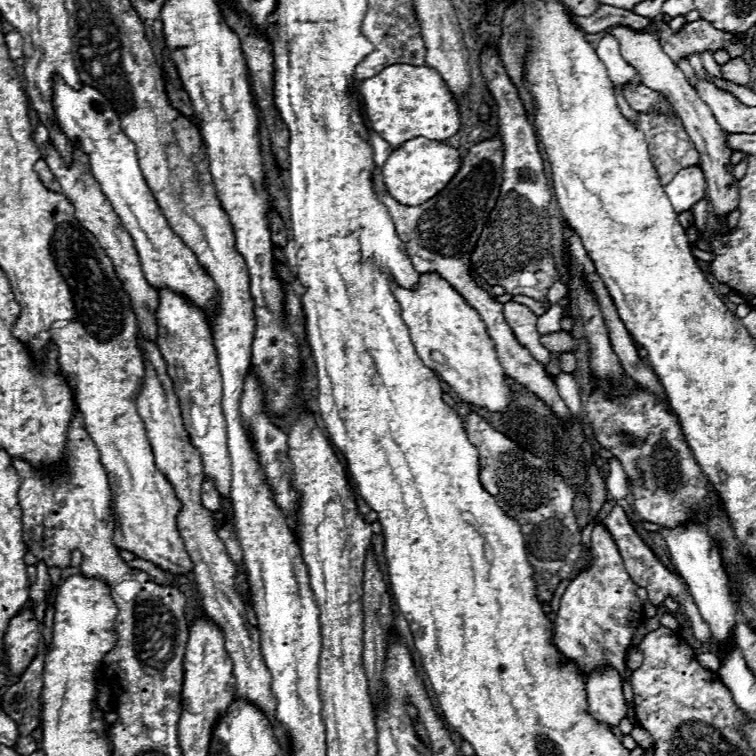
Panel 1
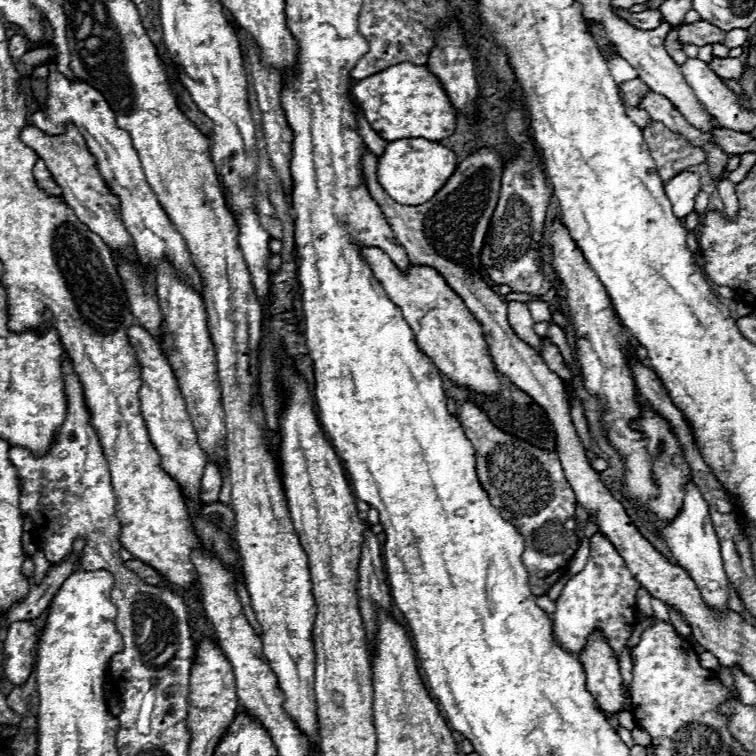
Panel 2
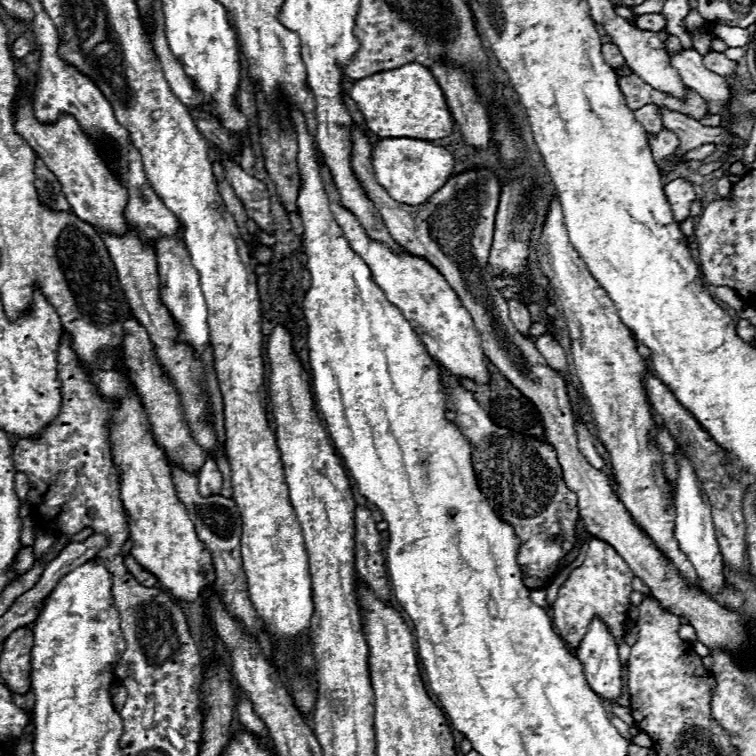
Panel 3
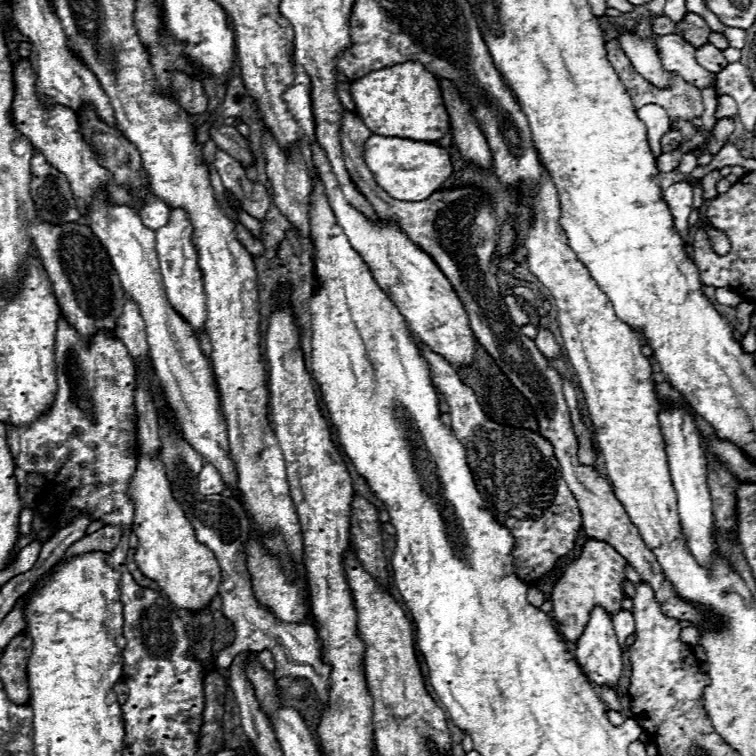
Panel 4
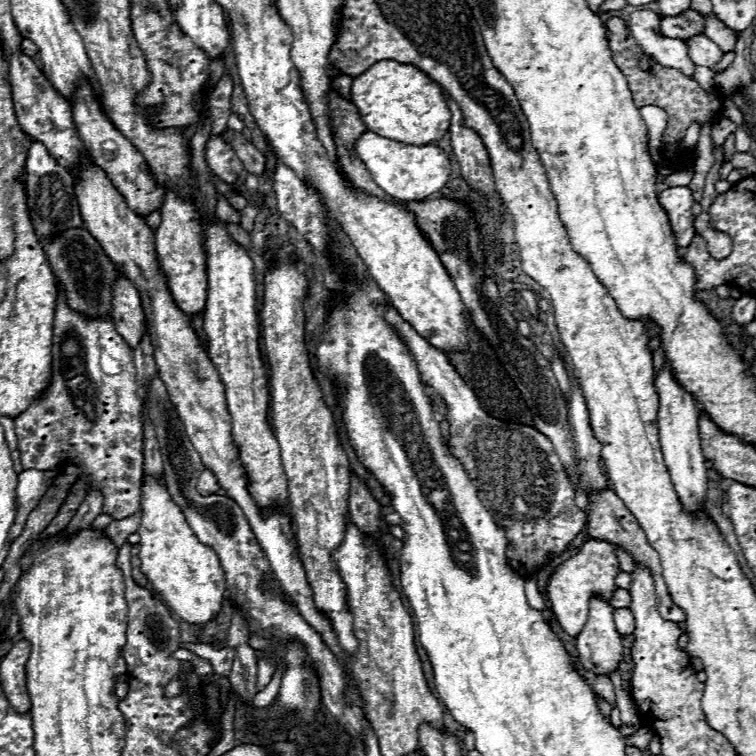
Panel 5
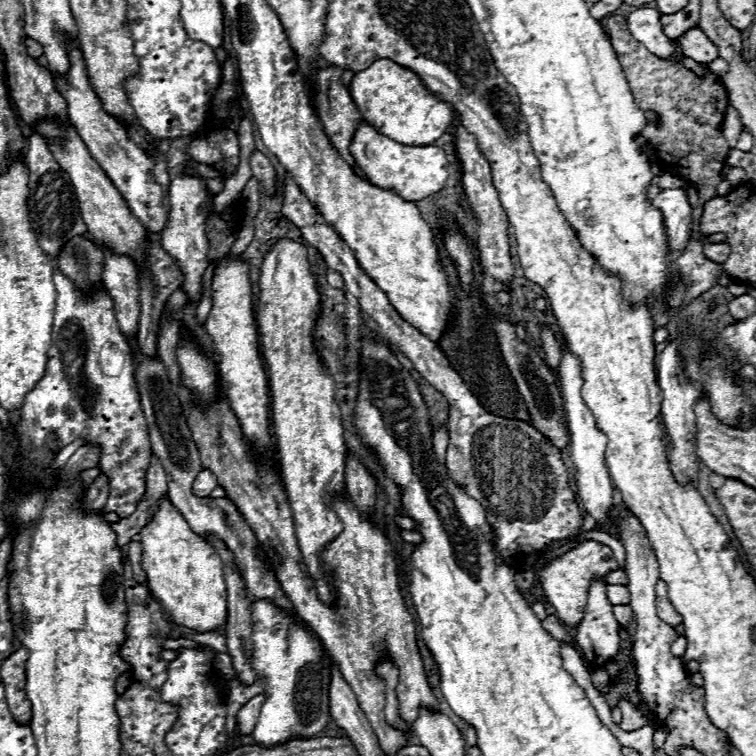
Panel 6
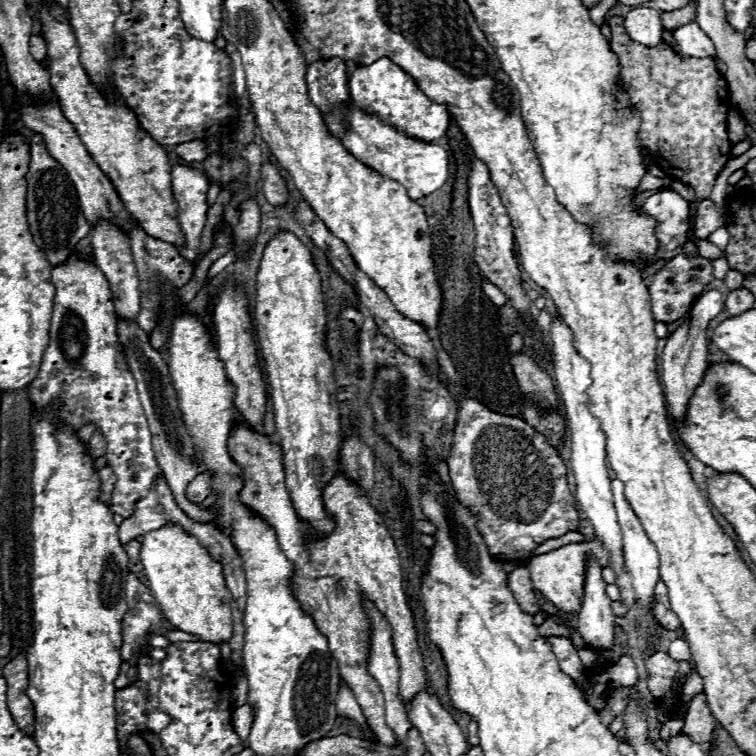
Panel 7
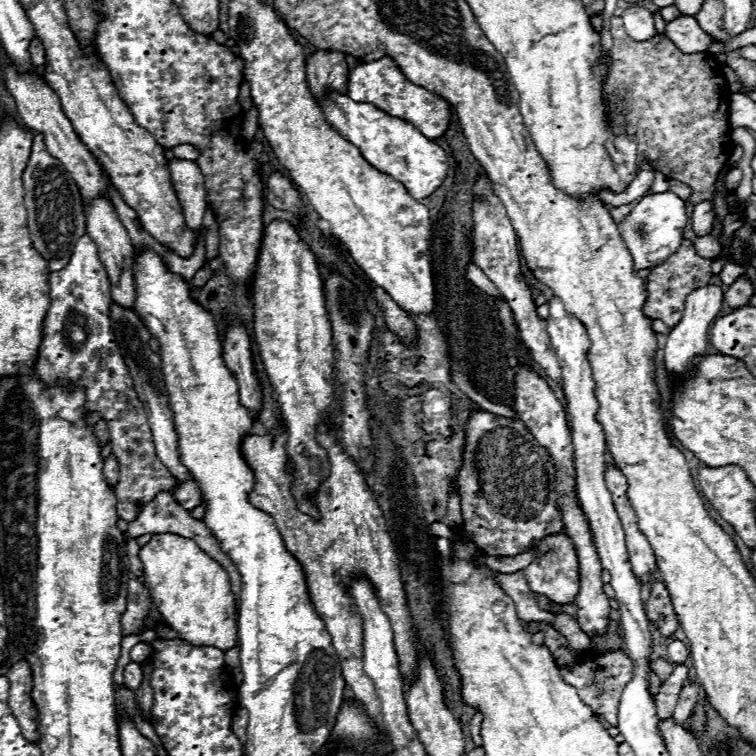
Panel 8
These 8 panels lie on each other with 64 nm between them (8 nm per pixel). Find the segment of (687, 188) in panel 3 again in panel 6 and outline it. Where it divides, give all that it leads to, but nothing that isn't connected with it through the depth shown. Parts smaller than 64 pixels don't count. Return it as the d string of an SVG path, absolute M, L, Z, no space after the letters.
M672 188L662 190L652 198L652 206L662 212L666 236L668 236L668 248L670 252L682 252L692 238L692 206L686 200L684 190Z

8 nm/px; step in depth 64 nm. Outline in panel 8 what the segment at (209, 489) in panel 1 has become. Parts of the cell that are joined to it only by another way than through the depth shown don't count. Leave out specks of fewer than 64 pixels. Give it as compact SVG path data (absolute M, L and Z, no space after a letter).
M184 480L174 492L174 502L184 506L184 510L194 510L202 502L202 492L198 490L198 484L194 480Z

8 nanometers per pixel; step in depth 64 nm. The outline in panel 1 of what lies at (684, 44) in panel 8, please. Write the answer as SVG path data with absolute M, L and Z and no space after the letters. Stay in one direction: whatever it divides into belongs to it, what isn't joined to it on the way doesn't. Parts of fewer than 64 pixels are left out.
M732 58L724 66L720 66L720 70L722 70L722 78L726 78L730 82L744 86L750 80L750 68L742 58Z

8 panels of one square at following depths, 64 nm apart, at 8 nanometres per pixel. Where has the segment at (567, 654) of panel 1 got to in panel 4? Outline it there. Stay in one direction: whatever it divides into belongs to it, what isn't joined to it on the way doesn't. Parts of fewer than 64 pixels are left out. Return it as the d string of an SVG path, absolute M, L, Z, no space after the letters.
M588 540L584 544L582 554L564 568L562 576L554 582L550 598L552 598L554 620L558 622L560 632L566 640L576 642L582 636L588 624L590 610L594 606L602 606L610 616L614 616L620 610L620 600L624 596L620 582L626 578L624 564L626 560L610 544L602 540Z

